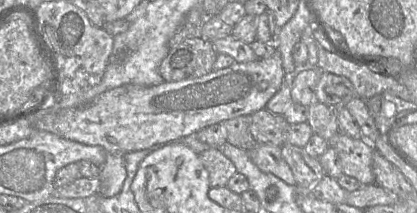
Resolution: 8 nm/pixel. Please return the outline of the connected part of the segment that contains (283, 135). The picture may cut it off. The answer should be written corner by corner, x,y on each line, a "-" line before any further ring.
261,109
252,115
250,132
257,144
282,146
286,143
288,122
283,115

